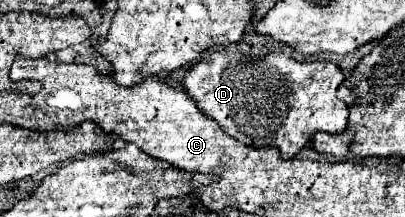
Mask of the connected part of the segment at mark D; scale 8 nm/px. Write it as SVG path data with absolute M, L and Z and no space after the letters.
M217 50L185 68L181 86L197 108L219 122L219 126L245 146L279 148L281 158L293 158L315 132L343 132L349 110L337 100L335 92L345 80L341 68L331 62L297 62L283 52L269 52L267 56L247 56L237 50Z

